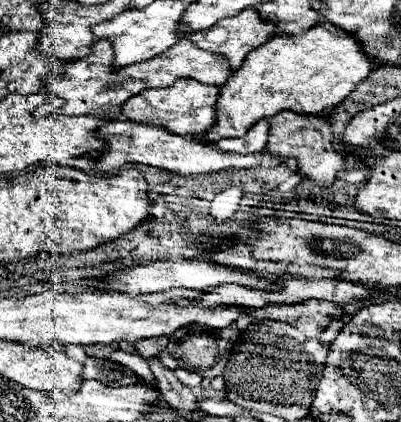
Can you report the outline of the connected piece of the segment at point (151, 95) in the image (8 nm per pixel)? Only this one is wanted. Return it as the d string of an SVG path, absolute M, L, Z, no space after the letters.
M177 80L177 84L169 88L149 88L139 92L121 106L121 112L127 120L153 122L163 128L169 128L175 134L205 134L217 122L217 96L217 86L205 86L197 80Z

